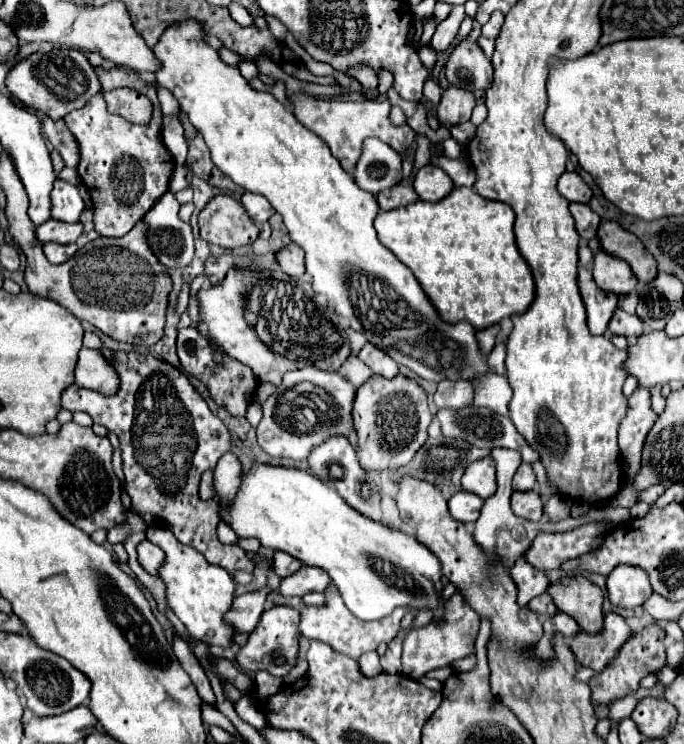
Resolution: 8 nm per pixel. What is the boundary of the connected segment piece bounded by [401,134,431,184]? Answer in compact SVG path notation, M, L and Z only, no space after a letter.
M417 134L417 137L415 138L415 141L417 142L417 150L415 154L415 161L412 169L412 178L410 180L402 180L401 183L412 183L413 179L418 172L418 170L430 163L431 159L431 151L430 151L430 144L431 141L425 136Z

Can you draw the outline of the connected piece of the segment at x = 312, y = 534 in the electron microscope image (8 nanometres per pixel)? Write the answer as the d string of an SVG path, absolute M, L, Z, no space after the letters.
M255 463L249 473L243 473L241 489L237 491L229 509L221 507L221 517L233 527L239 537L257 537L263 547L279 549L305 565L321 567L329 573L331 581L339 587L339 593L347 605L347 609L359 617L361 621L377 621L391 615L397 607L405 607L409 611L431 611L433 623L441 623L445 615L445 599L435 583L427 577L427 573L441 573L439 559L421 545L415 537L385 527L361 513L357 513L345 499L317 477L299 469L283 469Z

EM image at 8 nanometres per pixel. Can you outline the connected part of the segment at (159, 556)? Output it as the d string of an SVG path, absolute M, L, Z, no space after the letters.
M145 539L143 543L139 543L137 553L139 553L139 565L141 565L147 573L151 573L151 575L155 575L157 569L161 569L161 561L165 561L163 549L157 547L157 545L153 545L153 543L147 541L147 539Z

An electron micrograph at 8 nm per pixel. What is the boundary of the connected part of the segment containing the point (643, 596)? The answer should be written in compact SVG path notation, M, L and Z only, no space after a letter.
M619 565L607 577L607 593L609 601L617 607L639 607L651 597L653 589L645 569Z

